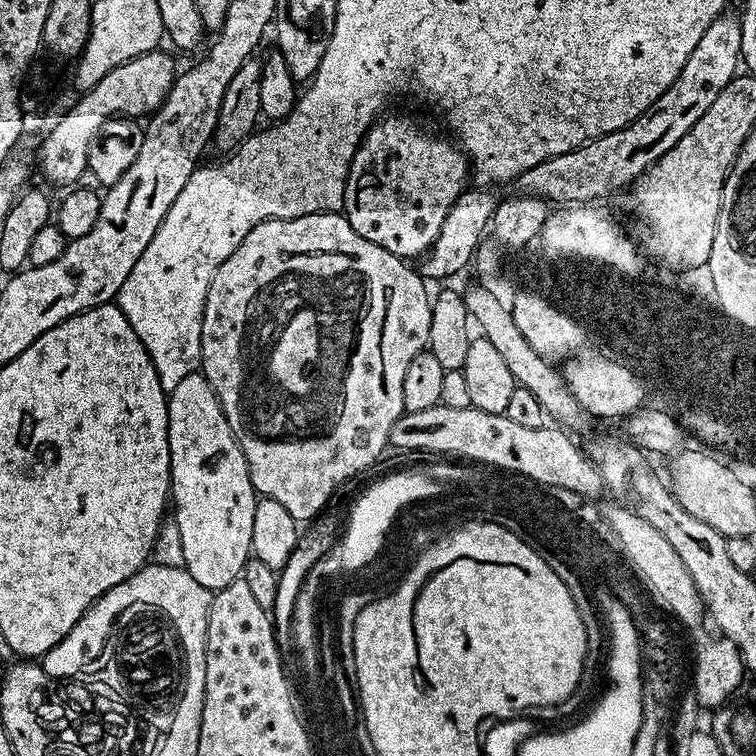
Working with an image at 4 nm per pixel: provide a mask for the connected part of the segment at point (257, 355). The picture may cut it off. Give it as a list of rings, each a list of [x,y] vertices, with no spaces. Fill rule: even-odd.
[[[339,211],[315,212],[298,218],[264,220],[258,226],[254,226],[254,230],[250,230],[250,234],[242,238],[238,250],[234,250],[234,254],[230,254],[230,258],[226,258],[226,262],[222,262],[222,266],[218,266],[218,270],[212,276],[202,314],[202,338],[200,339],[202,375],[210,382],[230,422],[230,430],[240,444],[242,454],[248,463],[248,473],[257,493],[261,497],[268,497],[279,502],[297,522],[307,522],[313,516],[323,512],[329,507],[331,500],[328,499],[331,498],[335,488],[342,487],[347,480],[354,479],[359,472],[366,471],[383,454],[384,448],[389,447],[388,439],[394,422],[398,422],[398,418],[405,413],[402,402],[402,382],[406,378],[406,369],[410,367],[410,362],[414,362],[414,358],[425,351],[428,345],[432,313],[430,292],[426,290],[427,283],[419,271],[408,264],[411,263],[401,262],[385,254],[382,246],[362,238],[362,234],[358,234],[354,226],[350,226],[350,222]],[[294,292],[300,292],[302,298],[310,300],[308,306],[302,302],[304,308],[300,318],[268,318],[260,326],[256,324],[254,314],[264,302],[278,300],[278,298],[294,298]],[[346,360],[348,364],[352,360],[352,366],[346,366],[346,374],[342,374],[342,370],[336,370],[336,372],[332,370],[330,374],[326,372],[326,362],[344,364]]]

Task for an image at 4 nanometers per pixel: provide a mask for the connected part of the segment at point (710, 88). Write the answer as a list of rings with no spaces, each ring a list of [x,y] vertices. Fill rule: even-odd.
[[[730,10],[717,17],[715,15],[702,35],[695,39],[690,58],[683,64],[682,70],[638,119],[618,131],[589,140],[574,151],[556,155],[531,167],[516,177],[515,189],[521,195],[537,196],[556,204],[574,204],[592,202],[595,201],[592,199],[604,196],[610,190],[629,187],[662,154],[668,153],[714,104],[714,99],[737,75],[740,50],[739,15]]]

